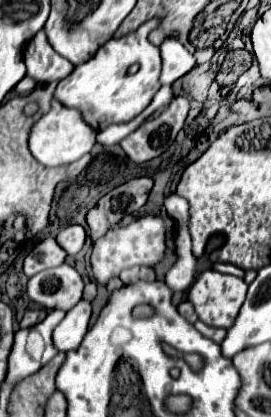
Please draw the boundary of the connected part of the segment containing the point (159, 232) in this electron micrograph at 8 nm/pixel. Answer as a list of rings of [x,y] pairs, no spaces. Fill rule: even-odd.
[[[156,215],[140,217],[126,227],[114,227],[104,237],[94,241],[94,247],[92,247],[94,277],[98,283],[106,285],[108,279],[114,275],[120,275],[122,269],[128,269],[134,265],[154,267],[164,257],[164,249],[166,249],[166,229],[164,229],[164,221]]]

